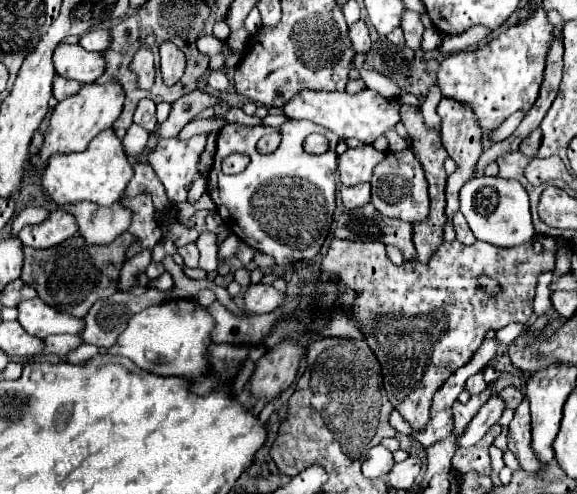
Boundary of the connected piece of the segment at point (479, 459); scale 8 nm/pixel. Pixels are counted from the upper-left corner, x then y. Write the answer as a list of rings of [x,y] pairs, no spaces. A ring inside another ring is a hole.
[[[493,425],[479,443],[475,443],[473,447],[467,447],[467,449],[457,449],[455,451],[455,457],[453,457],[453,469],[459,475],[463,475],[467,471],[479,471],[483,475],[489,475],[491,473],[489,447],[491,447],[493,439],[499,433],[501,433],[501,427],[499,425]]]

